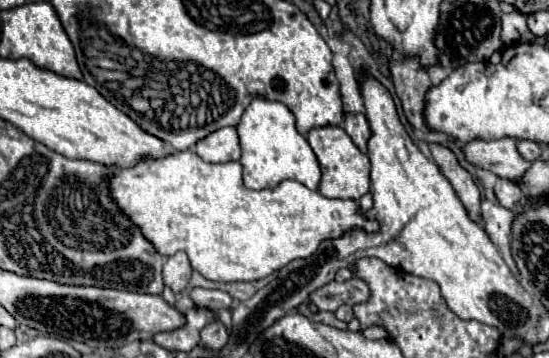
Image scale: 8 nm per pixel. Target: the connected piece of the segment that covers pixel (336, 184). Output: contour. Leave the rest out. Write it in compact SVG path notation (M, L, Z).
M315 127L307 133L307 141L317 155L323 171L323 179L319 185L319 193L331 199L353 199L357 201L365 193L369 193L369 157L357 149L357 145L345 135L341 127Z

